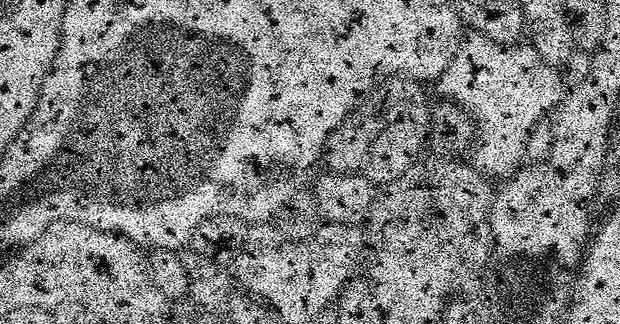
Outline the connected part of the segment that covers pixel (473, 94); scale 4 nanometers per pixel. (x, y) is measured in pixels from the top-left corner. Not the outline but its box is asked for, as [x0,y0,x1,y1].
[436,33,560,181]

